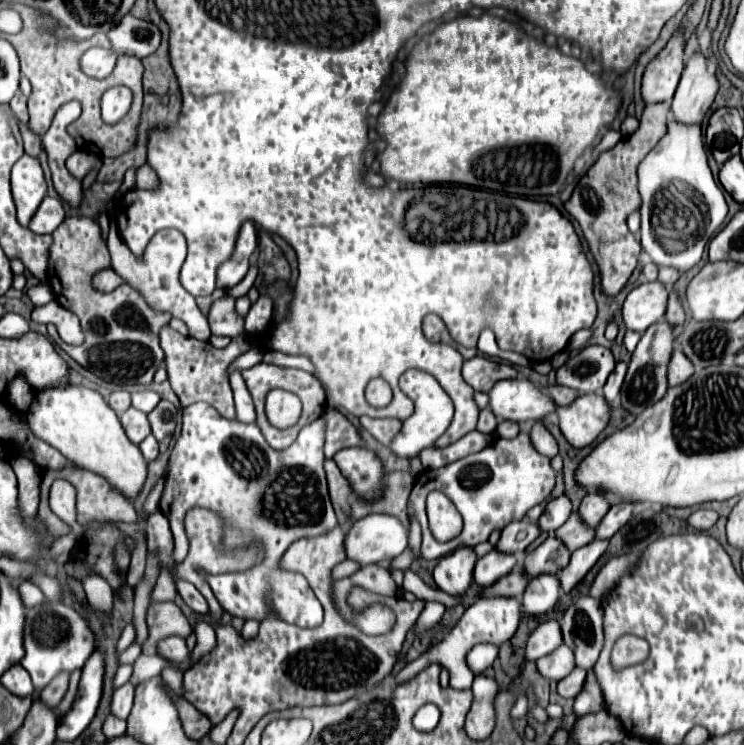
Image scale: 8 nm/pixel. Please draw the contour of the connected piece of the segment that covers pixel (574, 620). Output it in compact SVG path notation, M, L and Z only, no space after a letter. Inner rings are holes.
M582 596L564 612L560 620L562 640L574 652L576 666L582 670L592 670L602 652L602 616L604 614L600 610L600 600Z

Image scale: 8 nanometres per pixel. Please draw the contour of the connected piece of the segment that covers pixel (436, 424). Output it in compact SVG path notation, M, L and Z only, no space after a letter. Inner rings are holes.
M408 370L406 374L402 374L400 378L400 388L404 394L408 394L412 398L412 402L416 404L416 410L410 418L406 418L402 422L402 430L394 436L394 440L390 442L390 450L400 456L400 458L416 458L424 448L432 446L436 438L440 438L440 434L446 430L446 426L450 426L452 422L452 414L454 414L454 406L450 402L450 396L444 394L442 386L426 372L420 370Z

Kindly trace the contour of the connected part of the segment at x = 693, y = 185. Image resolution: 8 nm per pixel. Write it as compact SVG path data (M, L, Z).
M668 122L666 136L638 166L638 190L642 194L640 244L644 252L656 266L688 272L700 262L704 246L728 214L728 204L712 178L702 148L700 126L678 126L678 122Z

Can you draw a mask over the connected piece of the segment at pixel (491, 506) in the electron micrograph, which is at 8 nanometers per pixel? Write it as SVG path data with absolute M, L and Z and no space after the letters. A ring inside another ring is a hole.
M522 428L516 438L498 438L484 450L474 452L450 466L444 466L442 470L424 470L422 474L418 474L408 498L408 514L416 516L422 526L422 558L438 560L460 546L472 548L480 542L486 542L494 530L502 530L510 520L524 518L532 506L546 502L554 486L556 472L550 466L550 458L542 456L534 448L528 428ZM432 490L444 492L464 518L462 534L446 544L436 542L428 530L426 496Z

